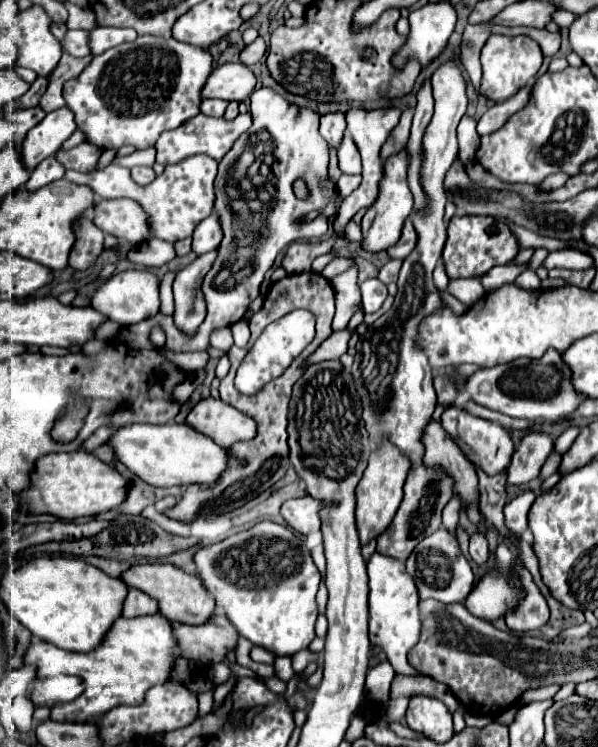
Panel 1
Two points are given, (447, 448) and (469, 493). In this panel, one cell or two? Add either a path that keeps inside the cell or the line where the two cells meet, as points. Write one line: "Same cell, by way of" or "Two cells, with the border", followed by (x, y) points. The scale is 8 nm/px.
Same cell, by way of (455, 471)

